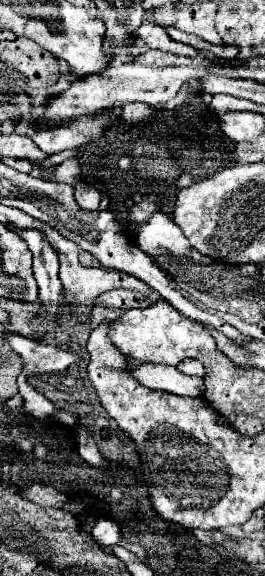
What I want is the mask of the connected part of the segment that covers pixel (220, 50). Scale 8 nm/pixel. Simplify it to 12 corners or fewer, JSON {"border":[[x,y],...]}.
{"border":[[210,44],[208,50],[215,58],[234,59],[237,45]]}

